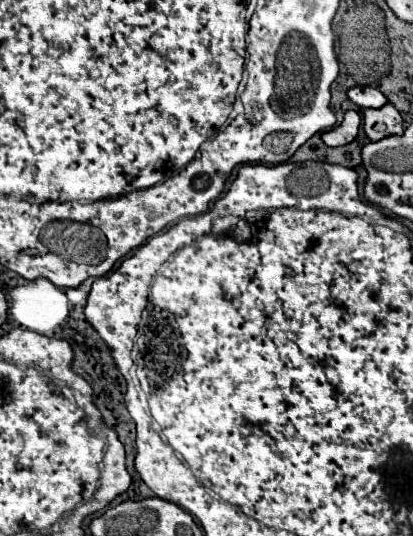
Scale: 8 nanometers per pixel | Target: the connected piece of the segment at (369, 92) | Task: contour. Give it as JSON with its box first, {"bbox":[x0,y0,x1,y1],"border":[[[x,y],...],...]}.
{"bbox":[347,87,389,109],"border":[[[353,87],[347,91],[347,95],[355,105],[359,105],[363,109],[369,109],[369,107],[379,109],[385,103],[389,103],[389,99],[377,87]]]}

